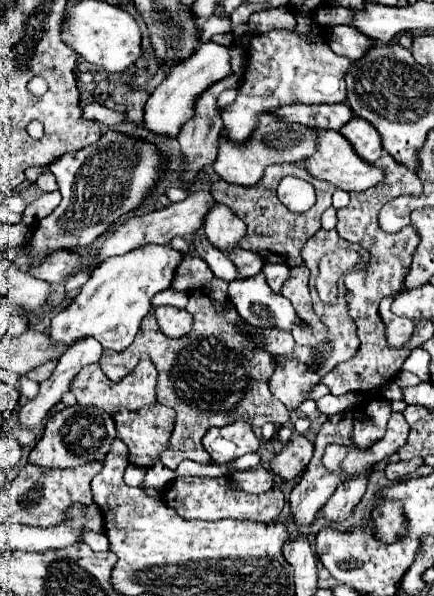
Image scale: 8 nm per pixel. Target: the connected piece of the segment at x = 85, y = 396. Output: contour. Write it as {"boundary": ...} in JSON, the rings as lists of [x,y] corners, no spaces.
{"boundary":[[[143,357],[141,363],[137,365],[137,369],[119,383],[113,383],[111,379],[107,379],[103,375],[99,363],[91,363],[91,365],[83,367],[79,371],[79,375],[73,379],[71,393],[77,397],[79,405],[97,407],[97,409],[101,409],[101,411],[105,411],[109,415],[115,415],[119,411],[139,411],[141,407],[157,403],[155,387],[157,387],[157,369],[153,367],[153,363],[147,357]]]}

